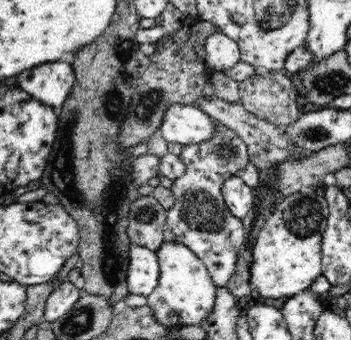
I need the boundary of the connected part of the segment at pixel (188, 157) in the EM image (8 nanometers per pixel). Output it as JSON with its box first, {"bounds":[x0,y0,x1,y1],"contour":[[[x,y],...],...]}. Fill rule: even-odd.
{"bounds":[166,122,249,286],"contour":[[[216,122],[216,132],[212,135],[209,141],[201,143],[189,144],[182,147],[181,153],[178,155],[181,161],[185,164],[185,171],[181,177],[172,181],[172,192],[175,198],[174,205],[167,210],[166,226],[175,234],[176,242],[185,244],[194,254],[199,256],[203,261],[211,279],[216,286],[225,286],[229,279],[236,273],[236,263],[238,260],[238,251],[244,245],[245,229],[242,225],[242,220],[231,214],[231,210],[224,203],[222,187],[224,181],[237,174],[239,169],[245,169],[249,163],[249,154],[246,143],[237,135],[233,129]],[[233,145],[237,155],[224,157],[218,153],[218,149],[223,146]]]}

